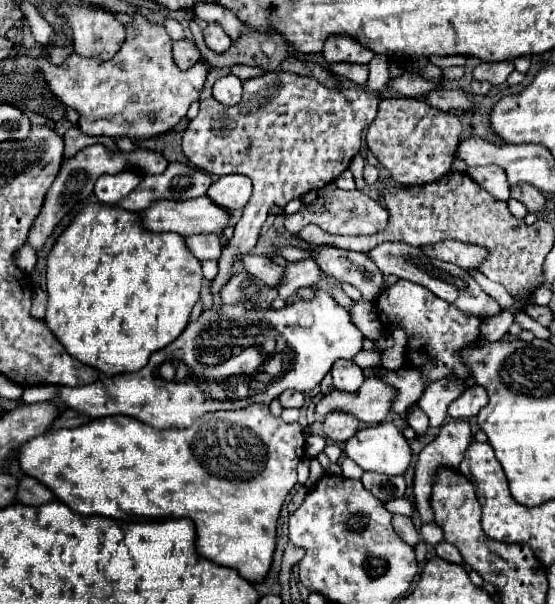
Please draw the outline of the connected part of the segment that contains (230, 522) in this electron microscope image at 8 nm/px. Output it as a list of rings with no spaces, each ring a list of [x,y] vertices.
[[[250,404],[240,410],[218,410],[218,412],[208,412],[198,422],[194,422],[190,428],[184,430],[154,430],[152,426],[146,426],[144,422],[138,422],[134,418],[126,418],[122,414],[110,416],[110,418],[98,418],[92,420],[90,424],[78,426],[78,428],[62,428],[54,432],[40,434],[16,448],[18,452],[18,462],[20,470],[44,486],[48,486],[58,500],[62,500],[66,506],[70,506],[74,512],[84,514],[84,516],[108,516],[116,520],[124,520],[124,514],[128,520],[166,520],[166,518],[190,518],[196,526],[196,550],[204,558],[210,558],[212,562],[218,562],[220,566],[234,566],[240,570],[240,574],[250,580],[258,582],[266,576],[266,572],[272,566],[272,554],[276,548],[276,522],[280,516],[280,508],[290,494],[290,490],[296,486],[296,466],[302,458],[302,446],[304,446],[304,428],[300,424],[286,424],[282,418],[276,418],[270,414],[268,406],[258,406]]]

